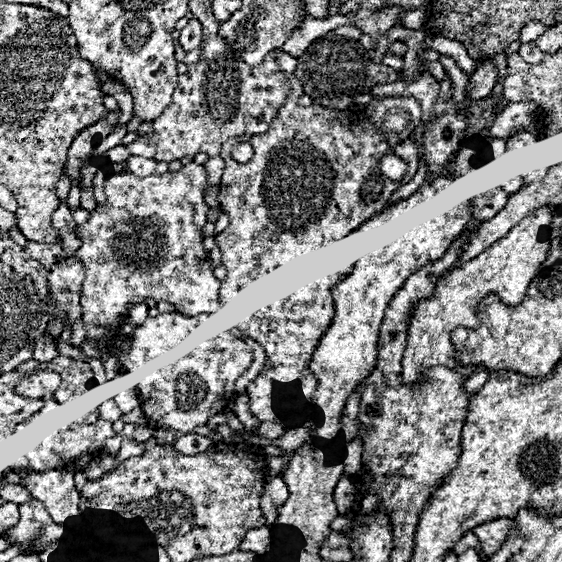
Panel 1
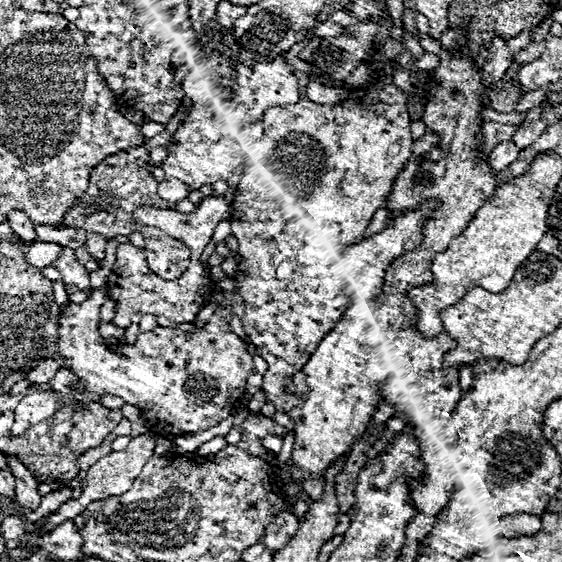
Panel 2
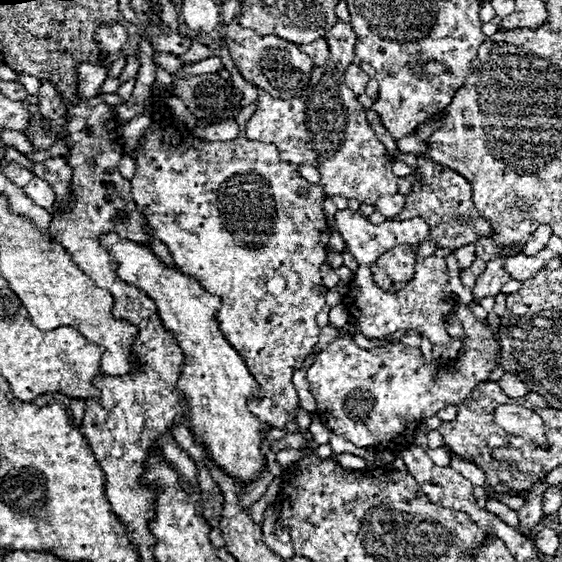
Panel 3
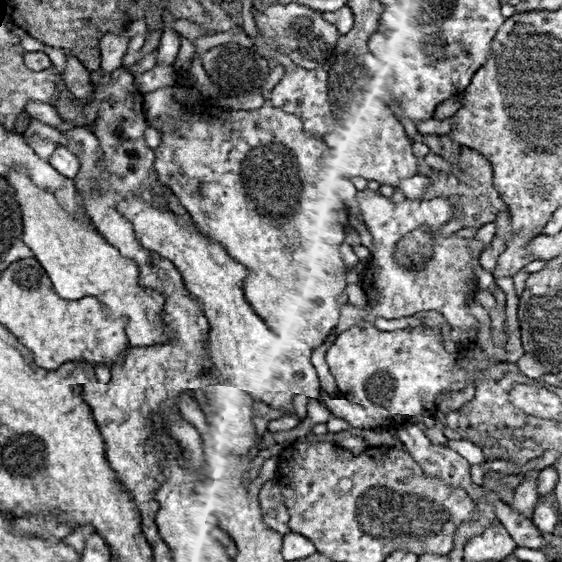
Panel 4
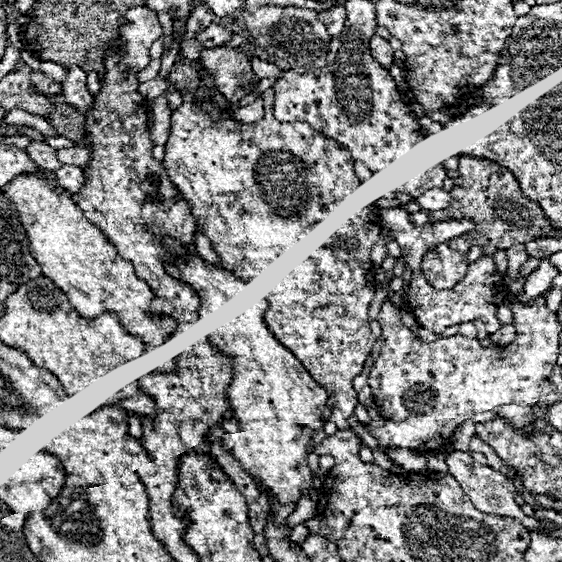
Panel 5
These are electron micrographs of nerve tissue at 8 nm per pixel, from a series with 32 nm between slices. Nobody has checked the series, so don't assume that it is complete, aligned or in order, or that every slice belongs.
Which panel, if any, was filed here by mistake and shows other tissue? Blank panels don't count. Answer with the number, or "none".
none

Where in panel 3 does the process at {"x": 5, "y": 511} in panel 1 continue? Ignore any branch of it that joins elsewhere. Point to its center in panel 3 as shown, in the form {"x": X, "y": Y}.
{"x": 546, "y": 541}

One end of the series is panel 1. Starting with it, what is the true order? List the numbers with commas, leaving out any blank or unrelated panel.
1, 4, 3, 2, 5

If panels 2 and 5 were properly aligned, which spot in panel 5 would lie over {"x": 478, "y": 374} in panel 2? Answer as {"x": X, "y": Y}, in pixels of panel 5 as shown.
{"x": 123, "y": 419}

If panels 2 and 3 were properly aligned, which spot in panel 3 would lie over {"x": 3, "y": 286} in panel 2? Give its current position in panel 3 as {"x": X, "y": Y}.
{"x": 556, "y": 301}

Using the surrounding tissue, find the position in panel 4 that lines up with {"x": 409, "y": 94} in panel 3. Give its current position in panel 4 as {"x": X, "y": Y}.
{"x": 428, "y": 76}

